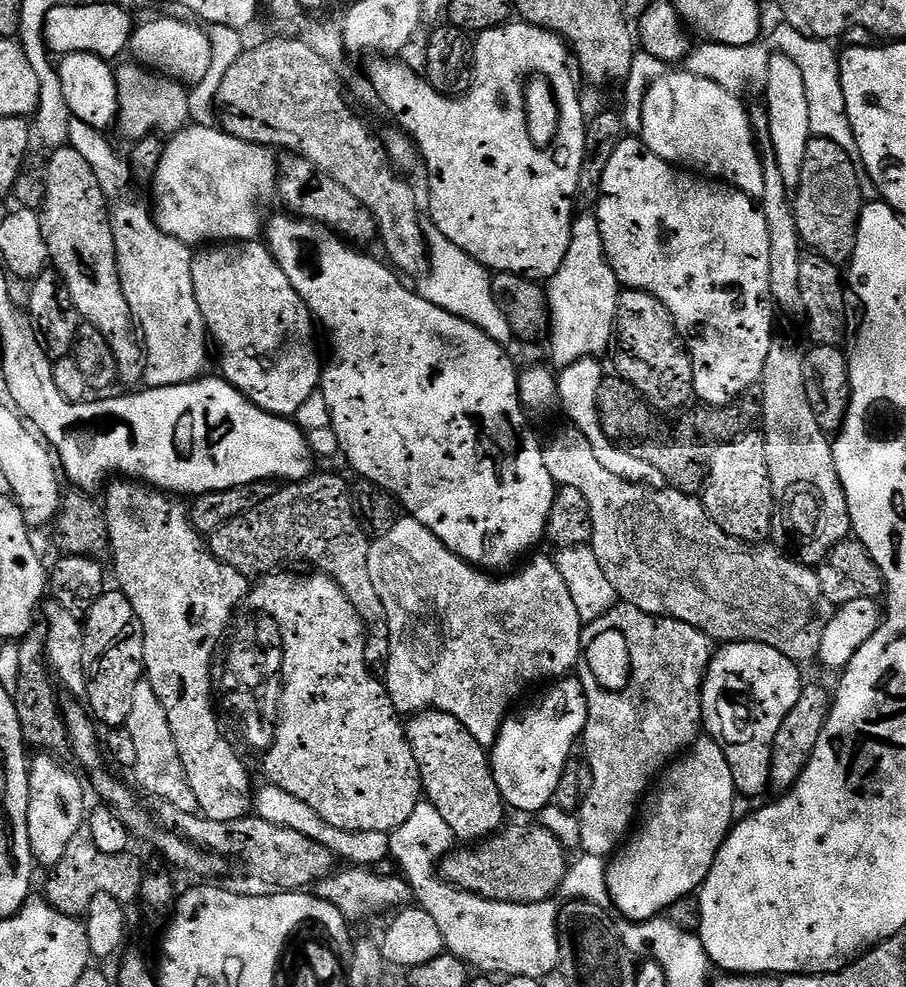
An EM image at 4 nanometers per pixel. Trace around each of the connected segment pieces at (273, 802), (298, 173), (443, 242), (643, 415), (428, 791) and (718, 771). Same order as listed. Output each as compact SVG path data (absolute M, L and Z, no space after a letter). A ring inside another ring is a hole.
M264 786L260 793L257 791L254 796L254 812L261 820L270 822L274 826L292 828L313 840L315 844L321 844L323 848L329 848L333 856L352 866L380 866L383 860L389 857L389 833L386 832L347 832L338 830L316 814L311 812L306 805L294 802L290 794L286 794L281 788Z
M292 158L288 165L281 167L278 172L278 200L285 204L291 215L301 220L311 220L345 241L368 240L377 235L374 218L345 188L326 174L314 168L310 161Z
M429 229L426 234L428 241L429 266L425 272L423 286L420 286L421 295L433 304L439 306L440 309L446 310L448 313L454 314L456 317L462 318L464 321L470 322L476 328L484 331L489 338L496 343L505 343L505 338L509 337L509 324L505 322L505 316L498 310L497 303L493 300L493 290L491 275L489 271L482 267L476 260L470 258L469 255L462 250L458 250L452 242L450 242L440 231Z
M606 378L598 390L596 413L600 416L602 430L615 443L630 446L635 456L650 462L654 470L663 474L667 487L677 488L679 492L699 493L712 451L735 440L749 427L748 412L740 408L739 403L730 404L726 408L696 406L693 412L685 411L685 416L673 428L668 424L660 425L661 417L650 410L639 395L633 393L629 384L615 383L612 384L612 380Z
M429 710L415 713L409 720L412 721L407 721L406 735L420 775L423 799L438 810L438 814L442 816L457 841L479 842L496 835L501 828L505 827L506 805L494 782L489 753L450 714Z
M697 738L687 752L659 773L654 787L643 801L638 827L607 865L605 882L608 885L608 899L611 907L616 907L625 916L625 921L657 919L661 914L667 913L672 904L683 900L685 896L693 895L699 889L708 877L716 851L724 844L734 823L732 796L734 797L732 771L719 746L710 738Z

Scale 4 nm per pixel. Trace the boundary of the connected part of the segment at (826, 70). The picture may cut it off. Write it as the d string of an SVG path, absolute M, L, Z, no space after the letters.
M780 24L770 38L770 46L763 44L748 45L746 47L730 47L725 44L711 42L701 43L701 47L693 49L684 62L685 71L691 76L712 81L716 85L729 90L737 90L740 86L763 89L765 78L768 76L768 66L772 51L789 58L802 74L803 88L807 98L808 118L810 120L809 133L819 139L837 139L849 129L845 117L844 95L841 90L839 76L839 61L836 50L829 41L816 40L804 36L792 27Z

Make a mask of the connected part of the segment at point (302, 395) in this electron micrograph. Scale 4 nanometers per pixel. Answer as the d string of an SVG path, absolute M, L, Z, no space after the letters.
M225 242L222 244L215 245L215 246L201 247L199 251L197 251L200 253L198 253L197 256L195 253L195 255L193 255L190 260L190 291L191 291L193 300L195 300L196 302L196 310L197 310L199 319L202 321L204 325L210 337L211 343L214 345L215 351L216 351L216 348L218 351L220 351L219 375L223 377L223 379L231 383L233 387L238 389L241 392L241 394L243 394L246 397L246 399L250 401L250 403L252 403L254 406L258 408L261 408L262 411L268 412L269 414L274 415L274 416L283 416L287 418L292 418L292 417L295 417L295 414L298 408L302 406L302 404L306 402L306 400L310 398L312 394L318 391L320 387L320 373L322 371L322 356L319 356L319 354L316 353L316 340L314 337L312 337L312 324L314 328L314 318L312 314L309 312L308 308L305 307L304 303L301 302L299 294L296 293L296 291L293 290L293 288L290 286L288 279L286 279L285 276L282 275L282 273L280 272L280 268L278 265L276 265L275 260L272 259L271 253L268 252L268 250L264 248L261 248L260 250L258 248L252 248L252 247L256 247L256 246L249 246L247 243L244 243L244 242Z

